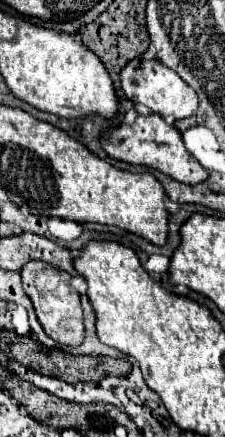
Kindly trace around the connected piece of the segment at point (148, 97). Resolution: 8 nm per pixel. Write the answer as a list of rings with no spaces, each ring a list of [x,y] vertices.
[[[146,58],[130,60],[120,72],[120,82],[122,82],[122,90],[128,100],[132,100],[134,104],[144,104],[152,112],[164,118],[172,116],[174,120],[182,120],[182,118],[192,116],[198,108],[196,92],[174,70],[170,70],[158,60],[146,60]]]

